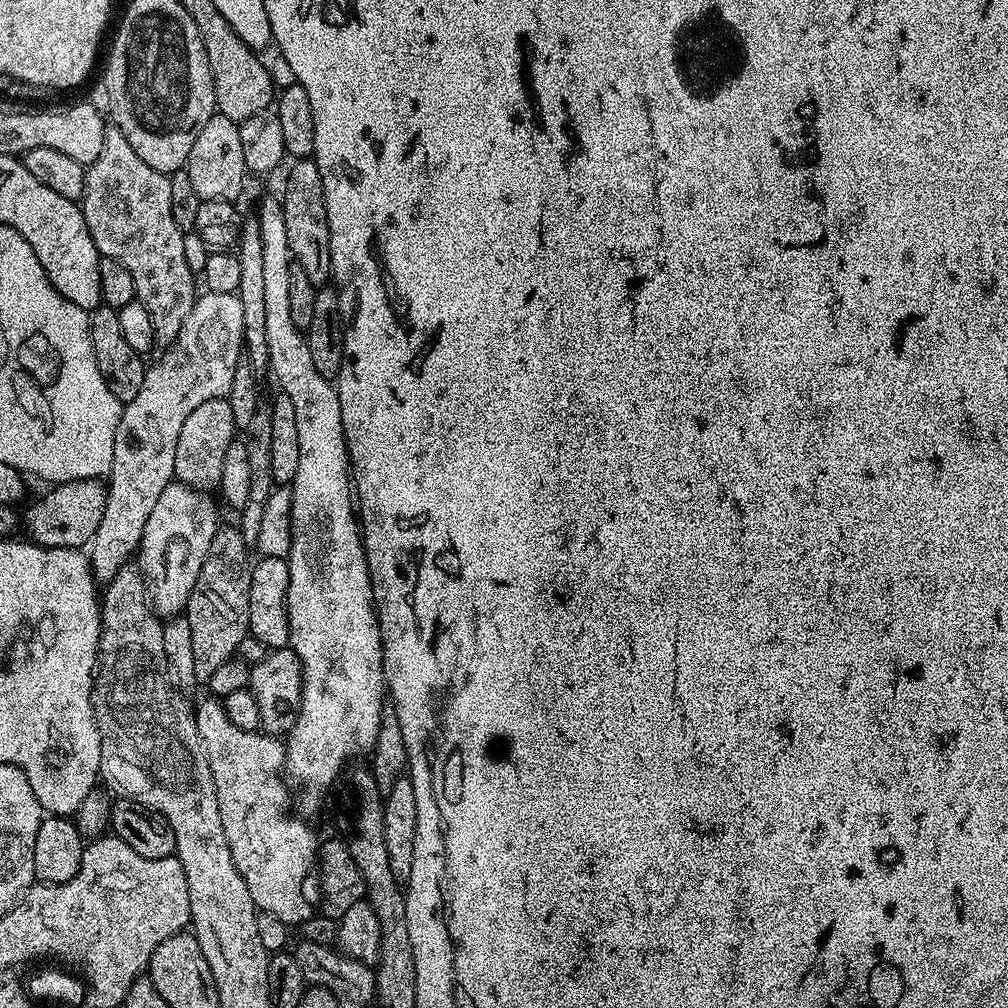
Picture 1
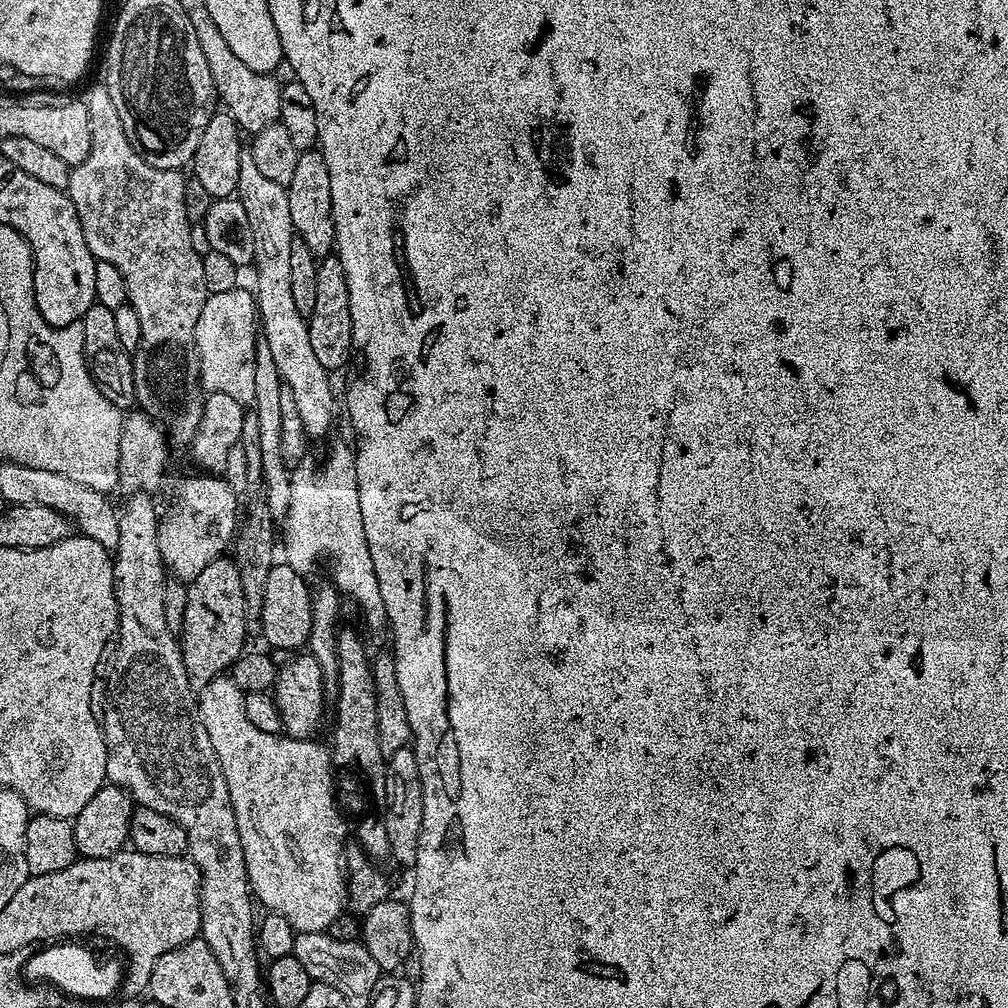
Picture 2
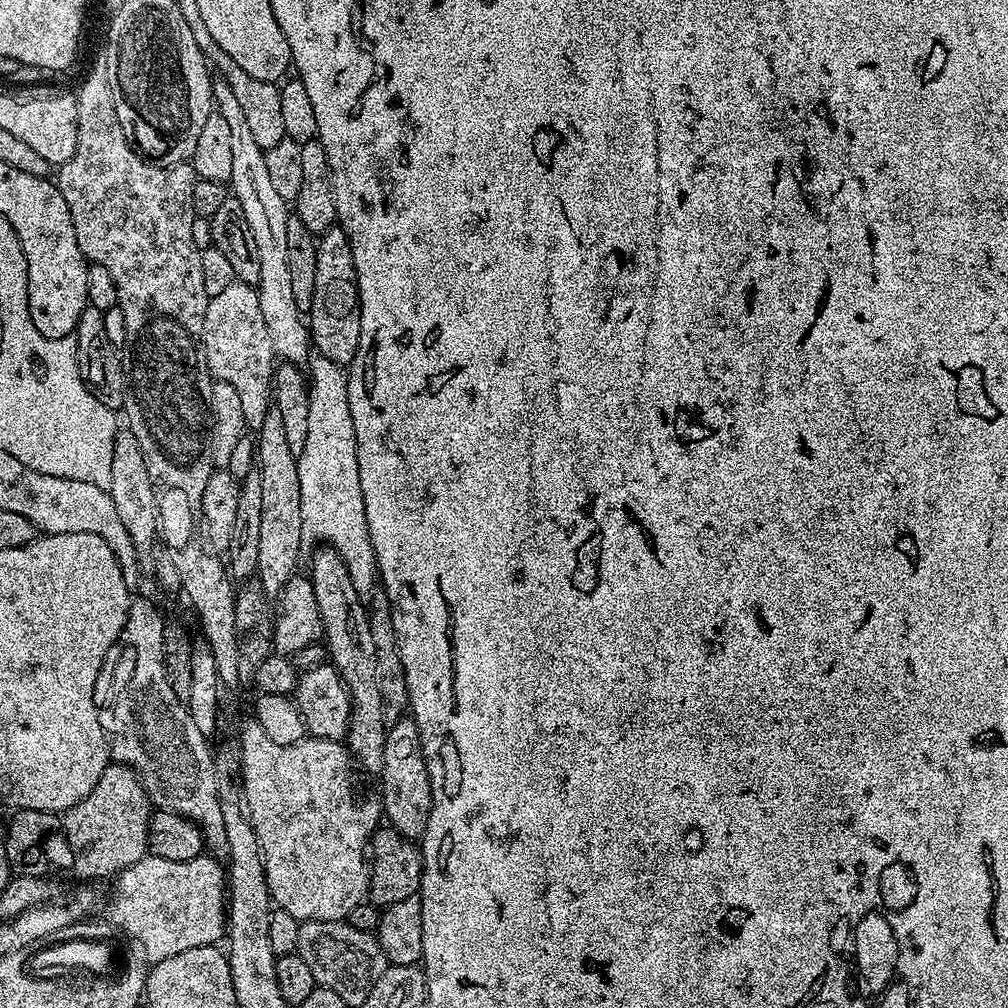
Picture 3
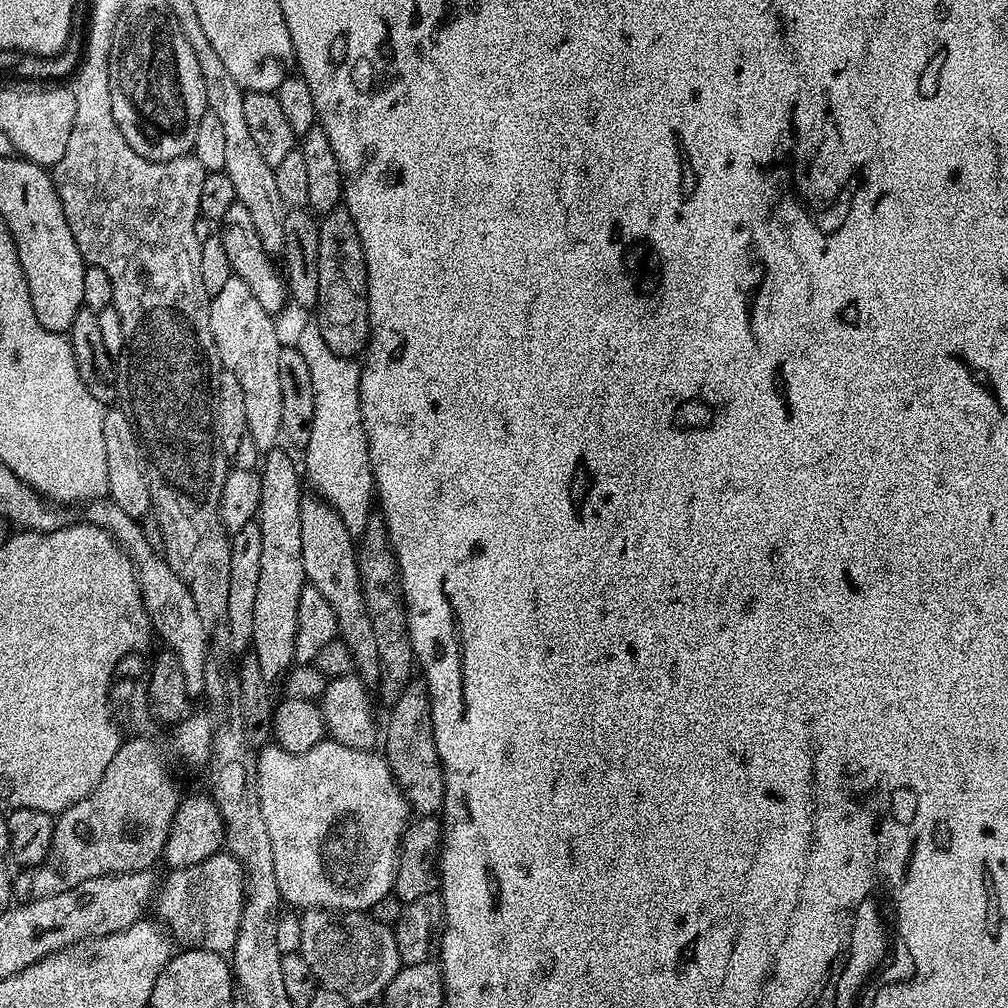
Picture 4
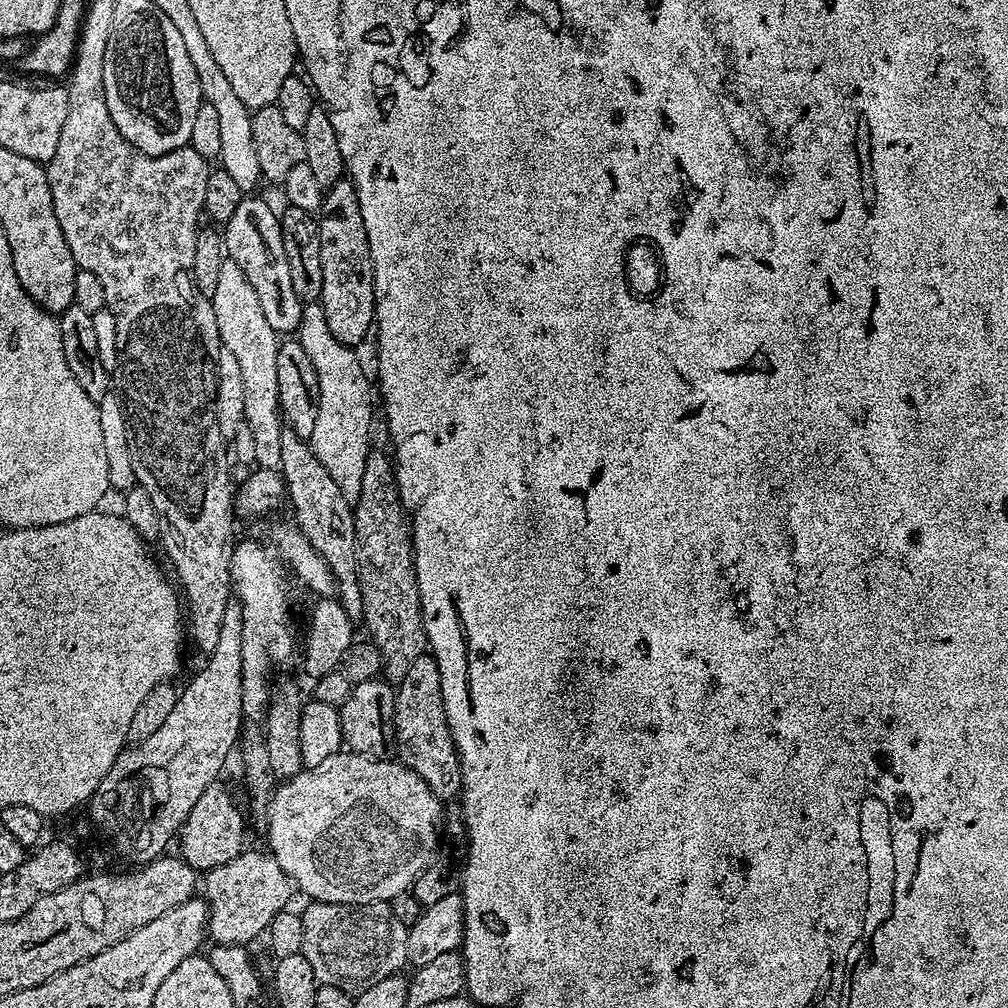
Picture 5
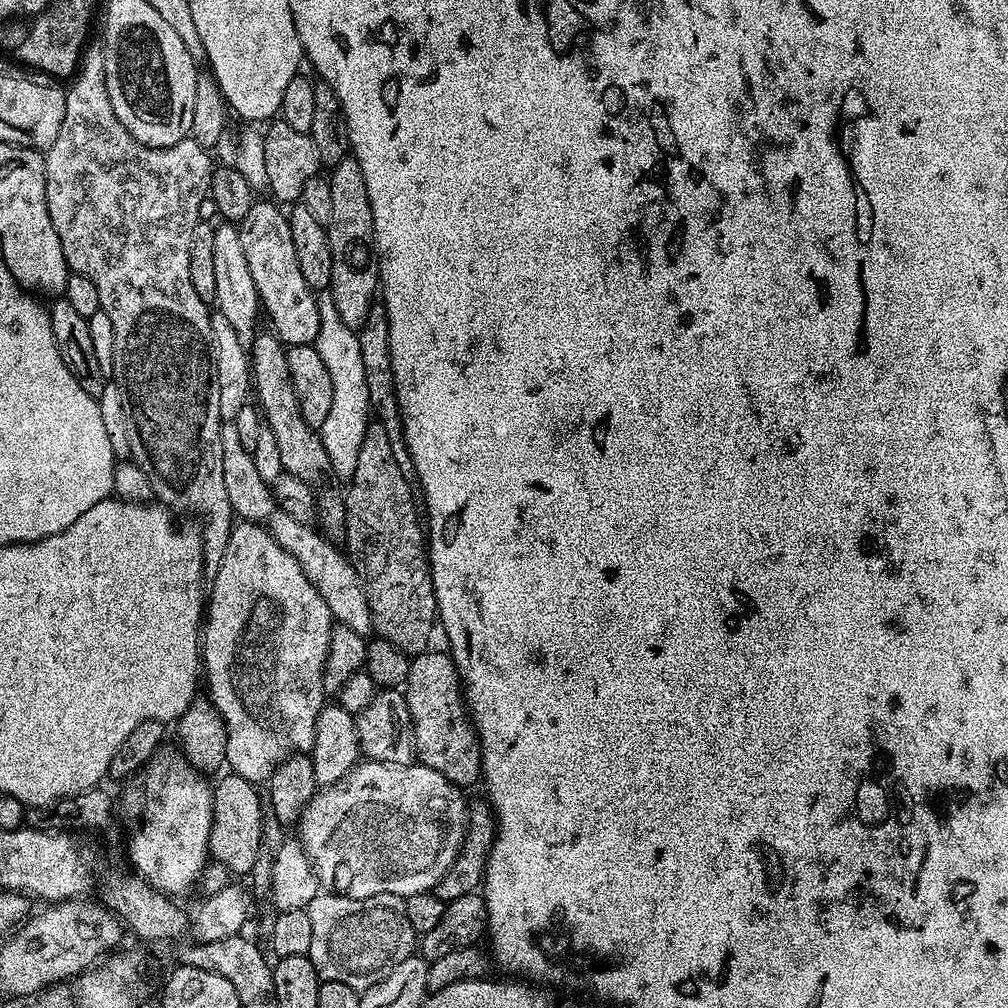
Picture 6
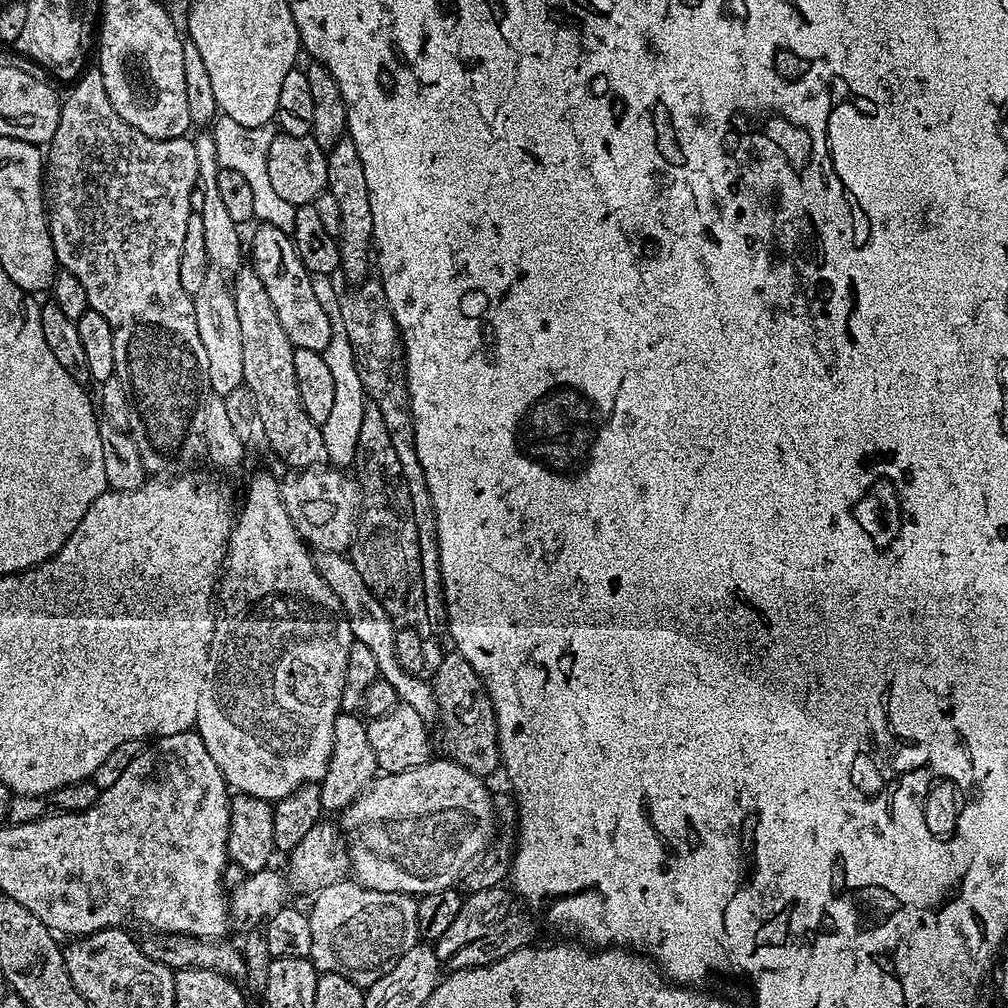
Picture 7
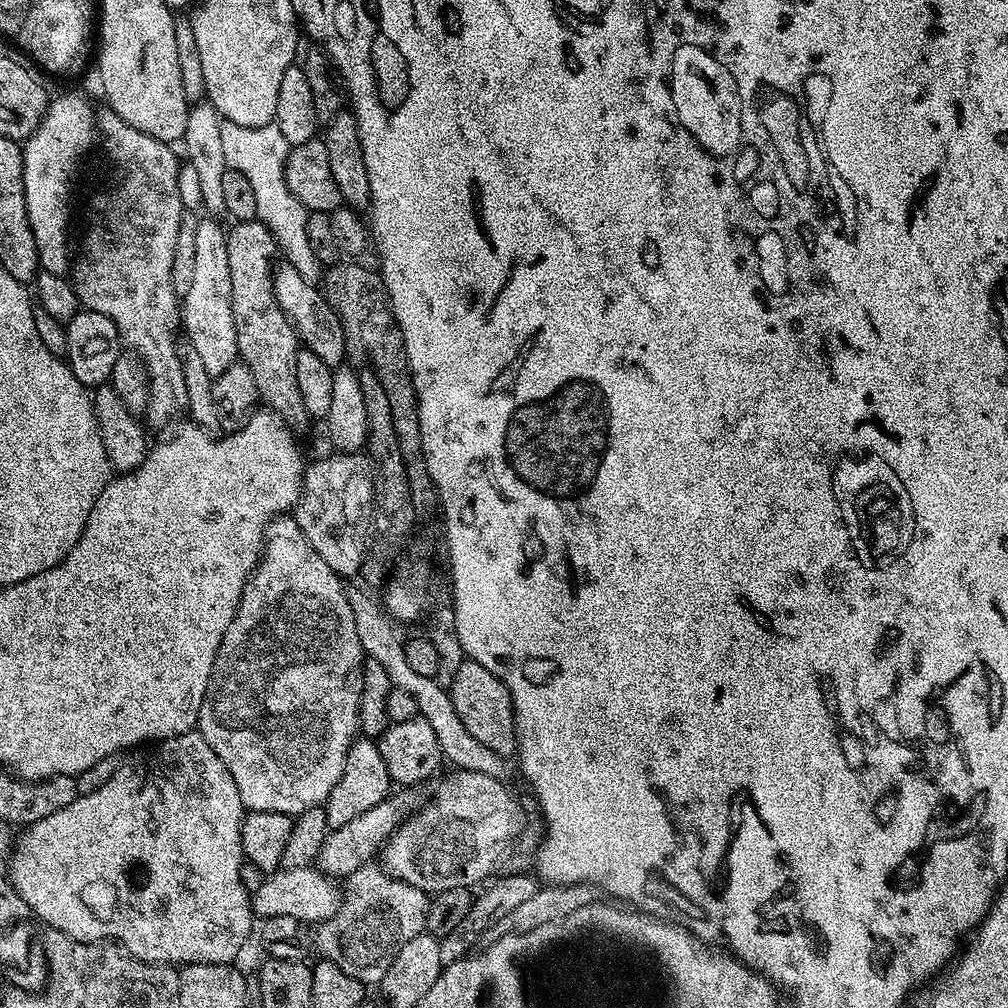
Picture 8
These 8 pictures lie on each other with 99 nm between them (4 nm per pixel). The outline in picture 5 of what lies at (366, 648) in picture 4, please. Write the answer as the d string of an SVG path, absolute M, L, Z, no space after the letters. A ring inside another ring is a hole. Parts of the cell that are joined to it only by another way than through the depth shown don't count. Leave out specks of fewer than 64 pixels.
M287 427L282 430L282 462L278 471L284 478L287 503L292 503L292 508L296 511L296 527L302 534L306 534L310 546L318 550L322 562L330 566L336 579L336 596L342 610L346 610L353 622L359 621L362 617L362 590L356 569L356 514L353 505L346 498L342 498L338 482L334 482L334 478L330 478L330 473L326 471L326 466L318 462L311 443L298 438L298 434L294 434L294 430Z

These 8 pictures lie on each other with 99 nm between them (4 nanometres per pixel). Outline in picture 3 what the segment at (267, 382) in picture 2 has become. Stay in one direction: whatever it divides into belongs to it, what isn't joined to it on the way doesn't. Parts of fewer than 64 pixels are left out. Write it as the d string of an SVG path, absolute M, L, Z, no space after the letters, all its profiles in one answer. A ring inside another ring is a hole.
M275 406L269 408L265 421L255 433L254 447L254 466L262 474L262 523L256 576L264 587L264 595L276 598L286 582L297 575L296 563L300 560L300 547L305 547L306 541L302 534L302 486L298 482L297 457L290 454L282 414L278 414Z

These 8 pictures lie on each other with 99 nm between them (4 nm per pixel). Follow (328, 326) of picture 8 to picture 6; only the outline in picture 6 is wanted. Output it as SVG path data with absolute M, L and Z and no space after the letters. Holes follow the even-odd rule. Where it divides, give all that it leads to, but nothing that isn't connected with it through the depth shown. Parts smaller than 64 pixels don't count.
M254 202L246 213L246 218L238 222L242 251L246 254L246 262L250 266L250 278L254 278L254 286L260 295L260 307L263 315L268 316L271 331L275 332L280 343L285 346L315 345L318 338L318 302L317 293L306 286L306 278L302 278L302 270L298 267L298 254L294 254L294 238L290 238L288 217L275 208L277 205Z

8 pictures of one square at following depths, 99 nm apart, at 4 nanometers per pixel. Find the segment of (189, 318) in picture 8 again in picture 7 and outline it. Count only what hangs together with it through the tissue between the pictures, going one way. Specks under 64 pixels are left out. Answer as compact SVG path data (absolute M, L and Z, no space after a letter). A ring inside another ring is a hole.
M210 270L198 294L194 298L194 318L198 321L198 338L206 346L208 387L211 395L225 396L230 390L238 390L244 383L242 374L242 333L238 323L238 310L234 310L234 298L227 280L221 273Z

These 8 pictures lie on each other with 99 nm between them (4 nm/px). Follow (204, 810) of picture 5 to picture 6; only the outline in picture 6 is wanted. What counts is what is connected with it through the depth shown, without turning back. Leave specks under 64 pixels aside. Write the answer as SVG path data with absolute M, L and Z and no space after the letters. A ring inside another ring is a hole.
M227 774L220 781L215 781L212 790L212 825L210 826L209 857L215 863L228 868L229 873L247 877L257 857L258 842L262 833L262 796L257 785L246 778Z

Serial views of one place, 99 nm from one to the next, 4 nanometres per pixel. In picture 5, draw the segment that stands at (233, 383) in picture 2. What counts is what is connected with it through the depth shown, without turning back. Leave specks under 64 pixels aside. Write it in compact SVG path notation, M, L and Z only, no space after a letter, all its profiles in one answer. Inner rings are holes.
M230 259L222 262L218 287L210 297L214 306L214 318L218 322L218 334L223 348L230 350L242 369L242 383L246 393L244 423L250 426L254 437L254 458L262 468L279 469L282 462L282 430L286 427L280 415L278 398L278 346L280 340L262 315L262 306L254 286L246 282L246 274Z

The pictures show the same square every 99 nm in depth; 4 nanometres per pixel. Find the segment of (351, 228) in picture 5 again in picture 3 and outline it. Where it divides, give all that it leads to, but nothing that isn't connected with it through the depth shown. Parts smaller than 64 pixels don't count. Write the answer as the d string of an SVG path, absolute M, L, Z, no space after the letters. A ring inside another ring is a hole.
M333 226L326 230L316 242L318 266L314 270L314 302L306 313L306 323L310 329L312 347L319 355L330 358L345 366L352 363L358 354L358 338L362 334L360 321L360 295L356 289L354 254L344 229Z

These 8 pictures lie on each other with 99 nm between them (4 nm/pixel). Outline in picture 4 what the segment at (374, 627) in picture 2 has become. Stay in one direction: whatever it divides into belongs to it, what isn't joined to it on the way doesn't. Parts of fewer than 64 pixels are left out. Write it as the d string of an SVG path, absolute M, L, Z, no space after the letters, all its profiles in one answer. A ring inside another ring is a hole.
M308 322L300 328L300 333L297 334L296 340L294 340L294 347L302 354L302 358L306 358L306 367L310 369L312 375L312 385L314 386L314 422L310 426L310 438L308 443L303 445L302 452L304 452L304 464L302 460L302 468L306 473L306 480L313 484L315 495L321 496L325 502L327 502L331 508L342 518L342 522L346 522L346 526L350 530L350 534L353 538L363 537L366 526L369 520L373 519L374 512L372 512L372 504L374 508L374 489L376 483L372 477L372 463L370 462L370 450L368 449L368 435L364 429L364 423L362 422L362 410L360 409L360 370L361 365L357 363L351 356L343 356L342 354L334 354L334 350L330 350L330 346L326 346L326 338L322 338L322 330L318 330L318 326L315 322Z

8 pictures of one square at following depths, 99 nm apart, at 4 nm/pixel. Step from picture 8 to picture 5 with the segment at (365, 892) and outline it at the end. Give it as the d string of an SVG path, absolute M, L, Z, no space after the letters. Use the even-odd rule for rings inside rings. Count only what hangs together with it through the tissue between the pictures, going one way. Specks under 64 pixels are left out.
M379 900L373 904L318 904L315 902L307 905L308 909L300 912L302 918L302 946L300 952L306 958L306 962L310 962L310 967L316 975L317 985L325 984L326 986L334 986L338 990L348 993L349 996L355 998L361 996L366 990L370 990L370 986L375 986L377 982L382 982L382 978L390 978L397 975L401 971L400 967L408 964L408 955L406 954L406 938L408 937L408 925L398 922L398 918L394 918L391 903Z

